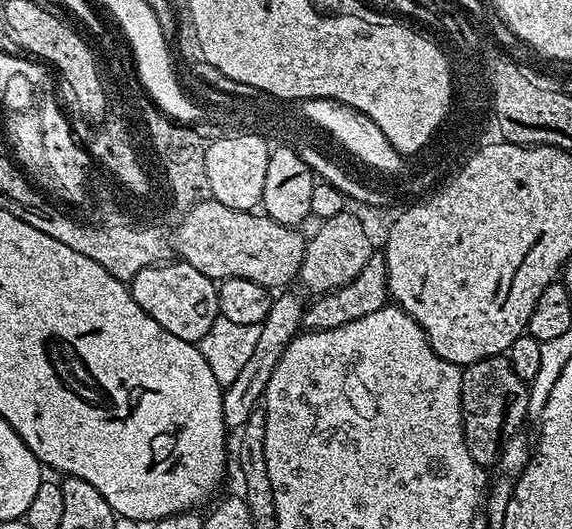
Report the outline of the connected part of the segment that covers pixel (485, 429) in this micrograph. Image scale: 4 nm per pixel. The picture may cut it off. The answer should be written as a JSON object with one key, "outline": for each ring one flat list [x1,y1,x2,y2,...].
{"outline":[[505,354,484,357,475,363,469,363,462,368,462,428,464,429,464,441,468,445,468,453,472,456,472,461,476,461,479,469,486,467,493,468,505,443,513,434,521,432,524,425,522,422,528,419,527,411,529,401,529,386,520,377,516,377,516,372,512,370,512,365,506,360]]}

